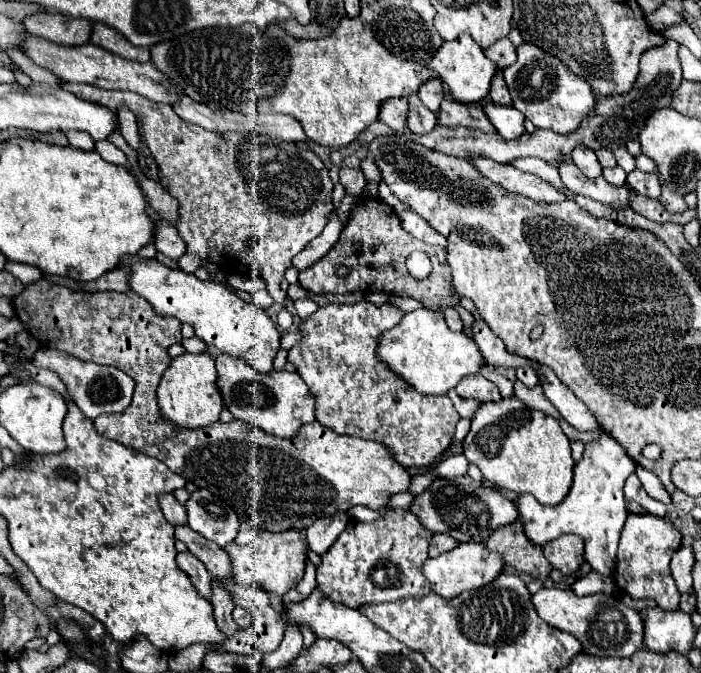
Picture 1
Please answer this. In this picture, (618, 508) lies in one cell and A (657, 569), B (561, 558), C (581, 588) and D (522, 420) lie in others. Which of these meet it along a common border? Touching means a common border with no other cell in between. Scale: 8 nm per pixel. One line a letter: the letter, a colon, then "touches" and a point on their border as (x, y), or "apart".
A: touches (618, 544)
B: touches (570, 534)
C: touches (600, 573)
D: touches (557, 503)

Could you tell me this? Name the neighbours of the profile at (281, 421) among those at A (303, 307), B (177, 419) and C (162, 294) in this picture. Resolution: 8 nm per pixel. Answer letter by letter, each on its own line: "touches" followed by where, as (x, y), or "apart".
A: apart
B: touches (216, 384)
C: touches (247, 362)

